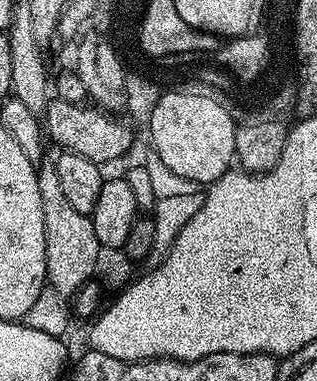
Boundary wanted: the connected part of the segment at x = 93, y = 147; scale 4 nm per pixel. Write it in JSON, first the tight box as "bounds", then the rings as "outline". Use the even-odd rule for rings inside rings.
{"bounds":[44,99,134,162],"outline":[[[51,99],[44,109],[44,132],[47,137],[50,136],[59,145],[59,149],[84,154],[90,160],[105,162],[105,160],[118,160],[134,144],[134,132],[122,120],[117,120],[117,115],[103,110],[90,102],[81,102],[73,104],[68,100]]]}

